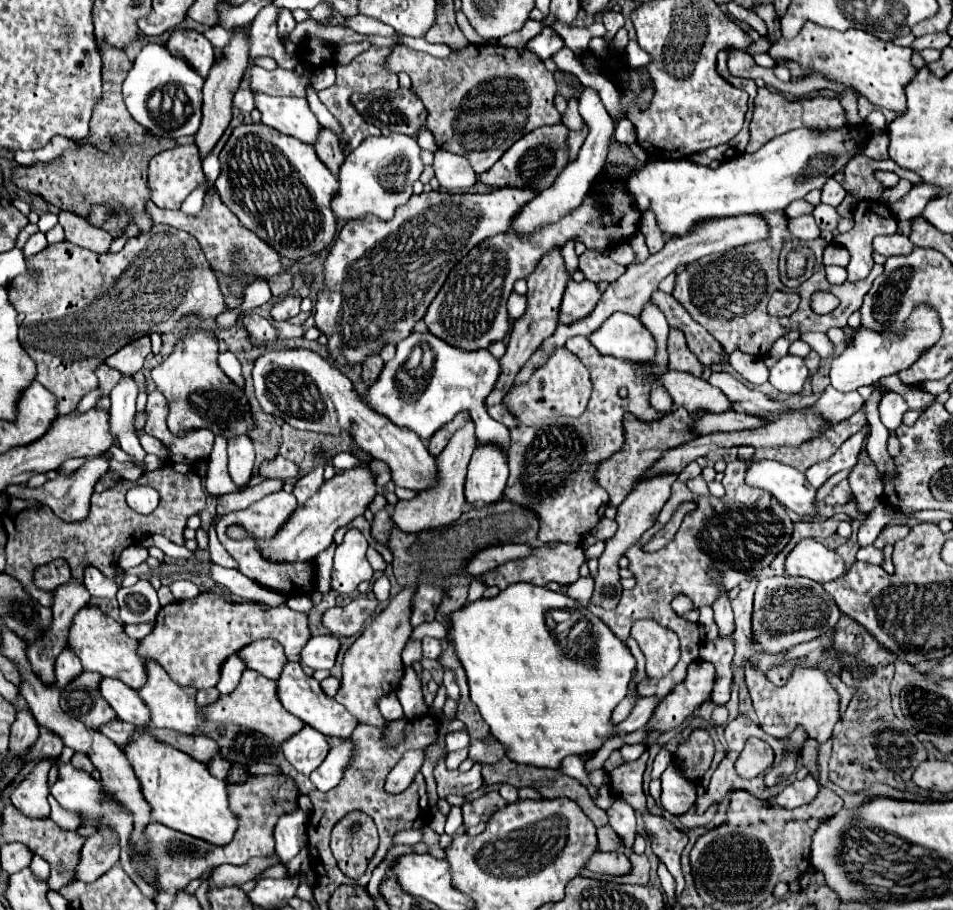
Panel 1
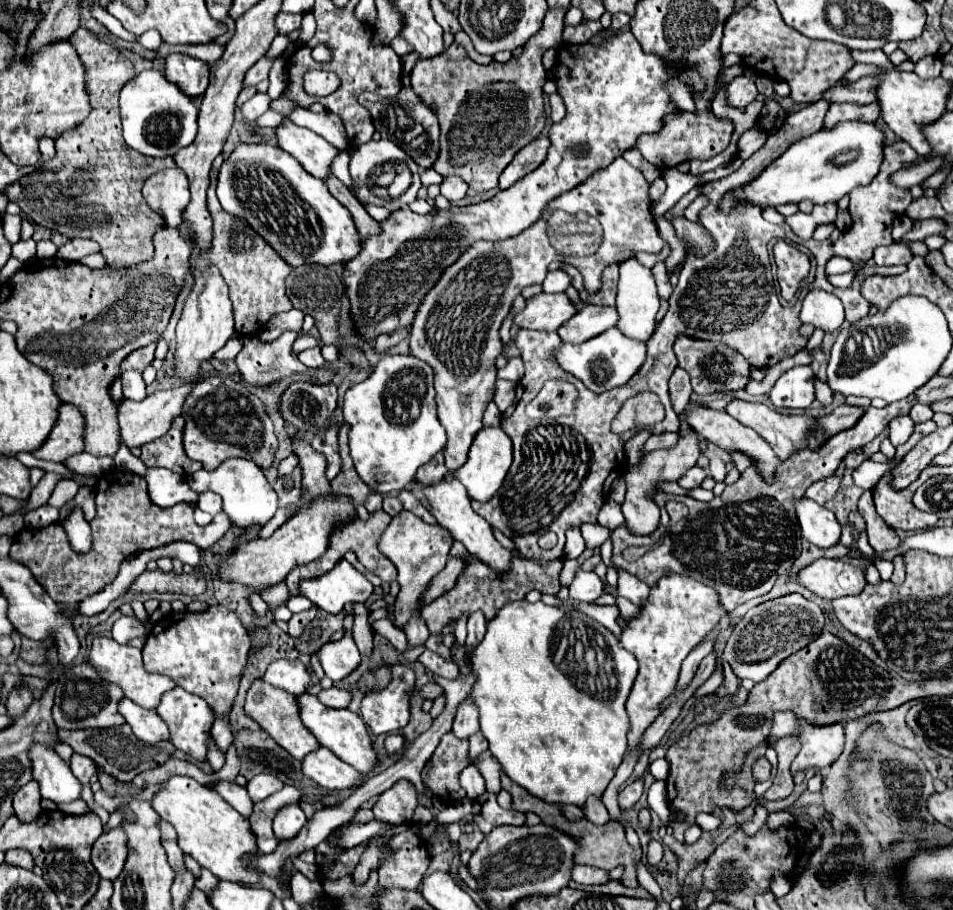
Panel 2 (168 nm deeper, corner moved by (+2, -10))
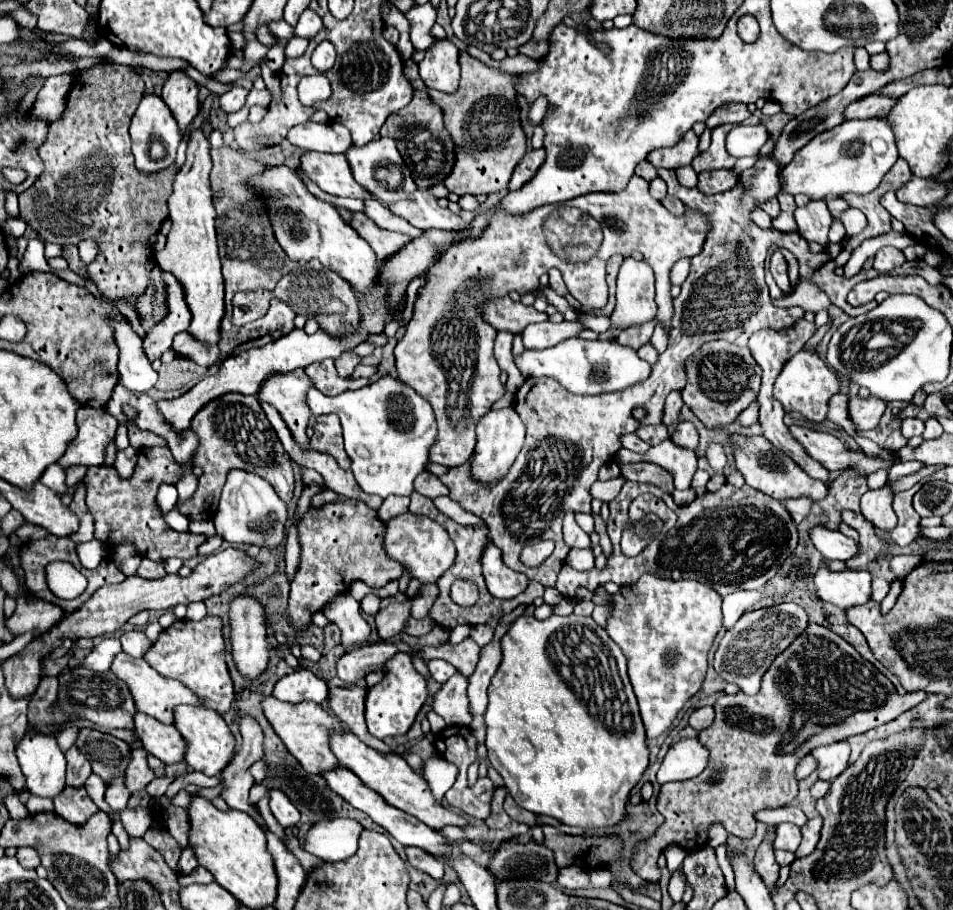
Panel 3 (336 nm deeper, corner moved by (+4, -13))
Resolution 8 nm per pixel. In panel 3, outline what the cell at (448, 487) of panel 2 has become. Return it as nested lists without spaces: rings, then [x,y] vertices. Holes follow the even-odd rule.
[[[493,543],[487,545],[487,551],[483,553],[481,563],[483,563],[483,575],[487,581],[487,589],[493,597],[513,599],[527,589],[529,579],[523,573],[511,571],[501,561],[501,551]]]

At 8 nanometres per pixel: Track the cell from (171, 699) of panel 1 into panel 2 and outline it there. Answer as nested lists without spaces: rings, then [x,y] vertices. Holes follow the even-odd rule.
[[[175,686],[173,690],[169,690],[161,696],[161,702],[155,710],[157,710],[159,718],[169,726],[169,740],[175,744],[175,748],[183,750],[185,754],[193,756],[195,760],[205,760],[207,732],[211,730],[211,724],[213,724],[209,704],[203,698],[199,698],[195,694],[189,694],[183,688]]]

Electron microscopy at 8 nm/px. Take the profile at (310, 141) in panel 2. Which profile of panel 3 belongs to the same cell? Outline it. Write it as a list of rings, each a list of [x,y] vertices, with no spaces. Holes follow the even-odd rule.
[[[305,153],[301,157],[301,169],[329,195],[375,199],[365,187],[361,187],[351,173],[345,155],[331,153]]]

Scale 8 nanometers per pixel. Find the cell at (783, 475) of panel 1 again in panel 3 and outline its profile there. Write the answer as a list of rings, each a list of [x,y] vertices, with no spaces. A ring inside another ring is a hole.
[[[815,527],[811,531],[811,541],[827,561],[847,561],[859,553],[857,541],[839,531],[829,531],[827,527]]]

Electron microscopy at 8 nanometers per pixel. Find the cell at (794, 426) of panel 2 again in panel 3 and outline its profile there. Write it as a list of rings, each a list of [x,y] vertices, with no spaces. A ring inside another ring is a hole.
[[[791,427],[789,431],[795,433],[795,439],[799,439],[803,447],[807,447],[809,455],[829,471],[853,469],[857,475],[867,477],[879,469],[889,469],[893,465],[893,459],[881,459],[865,455],[863,451],[851,451],[829,433],[809,431],[805,427]]]

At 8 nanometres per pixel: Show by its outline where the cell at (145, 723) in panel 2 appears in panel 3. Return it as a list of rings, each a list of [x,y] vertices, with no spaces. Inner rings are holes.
[[[137,713],[135,733],[141,737],[145,751],[161,759],[165,765],[185,761],[187,745],[173,725],[165,725],[145,713]]]

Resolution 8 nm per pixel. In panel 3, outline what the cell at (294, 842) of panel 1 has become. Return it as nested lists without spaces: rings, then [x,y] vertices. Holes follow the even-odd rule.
[[[271,789],[269,793],[269,807],[281,827],[293,827],[299,821],[297,807],[289,801],[289,797],[281,789]]]

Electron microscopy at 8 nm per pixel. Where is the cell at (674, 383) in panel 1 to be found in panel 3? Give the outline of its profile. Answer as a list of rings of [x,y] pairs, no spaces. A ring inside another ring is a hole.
[[[731,437],[731,441],[737,445],[735,449],[735,463],[737,469],[743,473],[745,483],[757,491],[763,491],[771,495],[773,499],[797,499],[797,497],[809,497],[811,501],[821,501],[827,497],[827,485],[823,481],[811,479],[791,457],[787,457],[783,451],[779,451],[773,443],[769,443],[763,437]]]

